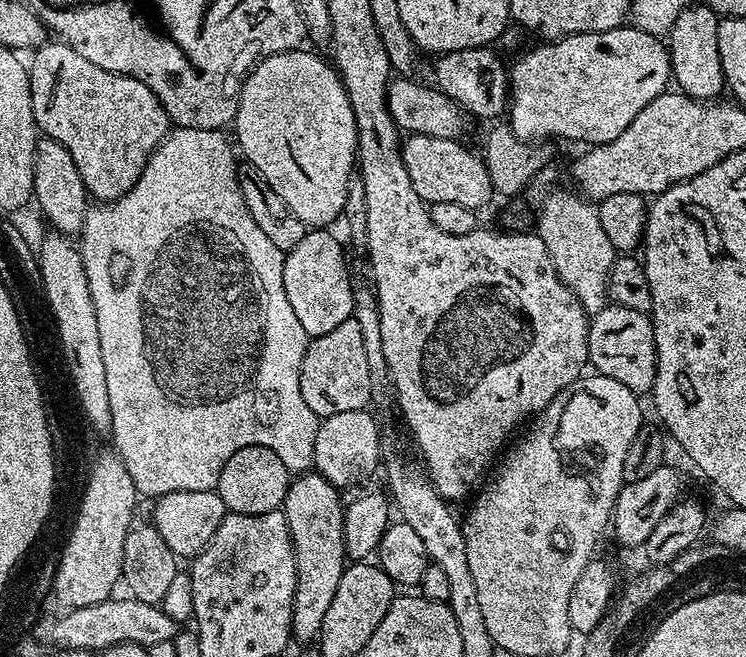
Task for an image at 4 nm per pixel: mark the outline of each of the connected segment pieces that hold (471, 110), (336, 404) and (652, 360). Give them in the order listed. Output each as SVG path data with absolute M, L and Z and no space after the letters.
M489 47L443 53L436 64L437 89L475 119L496 118L510 102L510 76L506 66Z
M355 318L342 322L342 326L334 326L330 334L309 339L308 349L302 358L300 385L306 406L310 406L310 410L314 410L318 418L346 414L346 410L364 410L369 407L372 399L370 366L366 362L366 342L362 342L362 326Z
M609 303L588 325L588 364L599 375L622 382L637 394L651 393L656 381L656 339L651 315Z

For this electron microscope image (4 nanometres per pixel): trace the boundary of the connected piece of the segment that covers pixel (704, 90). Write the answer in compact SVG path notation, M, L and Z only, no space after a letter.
M689 6L678 19L666 40L672 57L672 80L675 87L689 99L697 102L712 102L720 91L725 91L721 59L718 54L718 16L712 9Z

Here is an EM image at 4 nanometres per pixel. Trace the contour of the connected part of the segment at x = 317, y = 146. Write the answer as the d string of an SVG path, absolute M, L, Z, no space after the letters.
M304 51L279 52L273 56L263 57L256 67L245 76L244 85L240 88L240 105L236 111L234 121L237 140L235 140L235 143L238 145L238 148L238 143L240 143L240 148L244 151L243 159L260 171L262 178L266 178L270 190L274 190L274 194L278 194L278 198L282 198L282 202L286 202L286 206L290 206L292 213L305 226L311 226L313 229L320 230L325 226L332 226L328 224L334 223L336 219L339 221L346 206L348 184L353 181L354 169L358 164L358 157L356 155L356 123L354 122L354 110L350 106L343 81L340 79L335 67L325 57L324 61L322 57L315 56L312 52Z

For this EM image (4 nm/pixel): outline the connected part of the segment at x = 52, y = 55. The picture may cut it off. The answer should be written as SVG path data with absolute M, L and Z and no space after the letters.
M55 43L37 47L28 68L37 129L70 150L70 158L74 158L84 189L93 201L121 200L138 182L149 156L169 135L166 110L142 82L102 70L102 66L86 62L67 43Z

